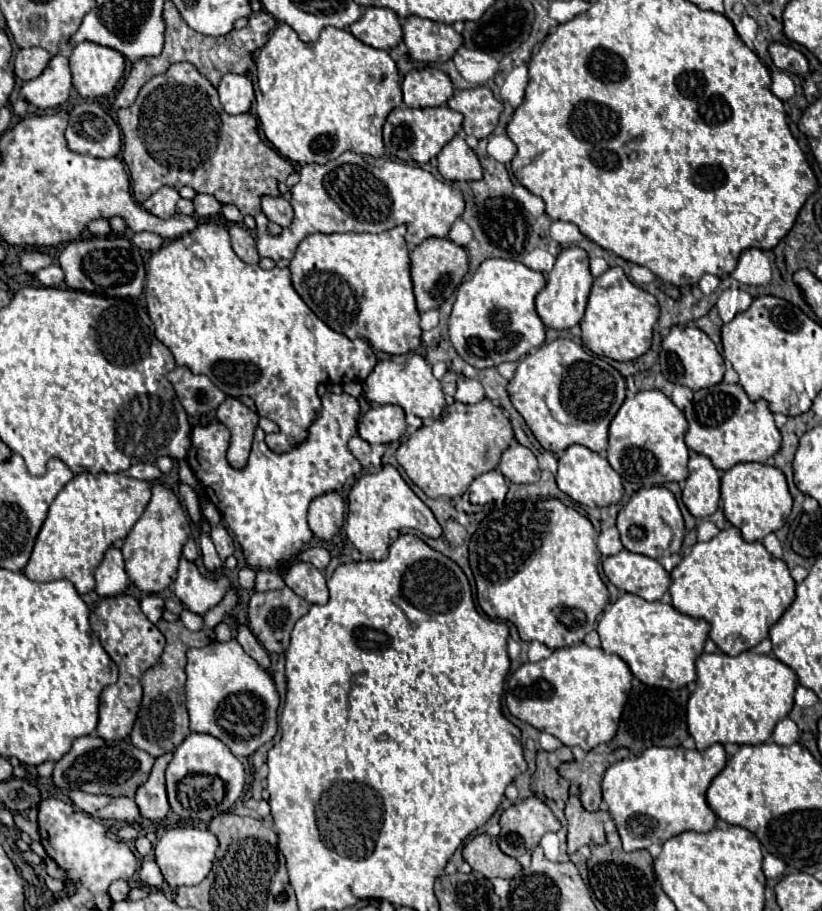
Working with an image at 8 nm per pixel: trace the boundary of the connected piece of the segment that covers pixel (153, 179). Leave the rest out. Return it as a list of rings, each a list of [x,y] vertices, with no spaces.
[[[175,63],[163,75],[147,81],[137,101],[117,111],[117,121],[123,133],[123,161],[127,165],[133,197],[137,203],[143,203],[151,193],[169,185],[169,187],[191,187],[197,193],[209,193],[219,203],[235,205],[243,215],[259,215],[263,197],[279,197],[279,181],[285,181],[293,173],[293,165],[283,159],[275,149],[265,145],[257,133],[257,121],[251,113],[227,115],[219,103],[217,89],[197,71],[191,63]]]

